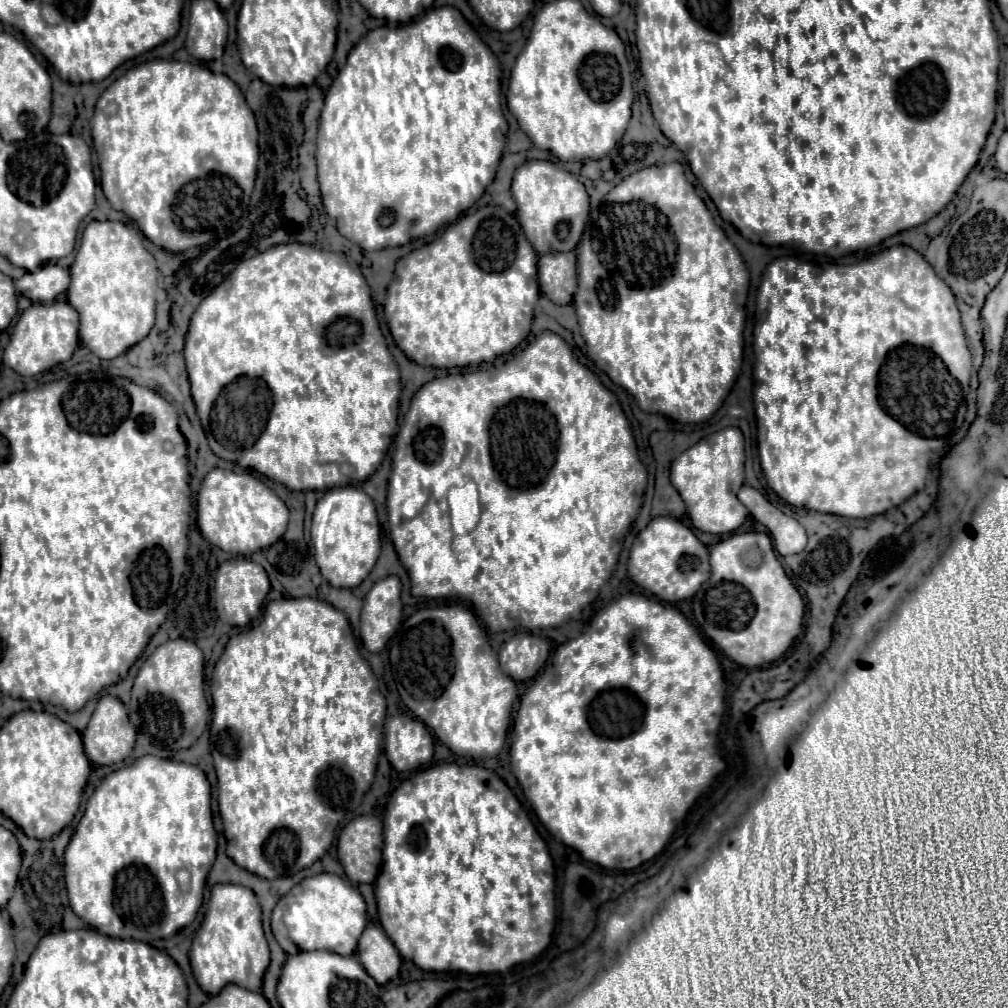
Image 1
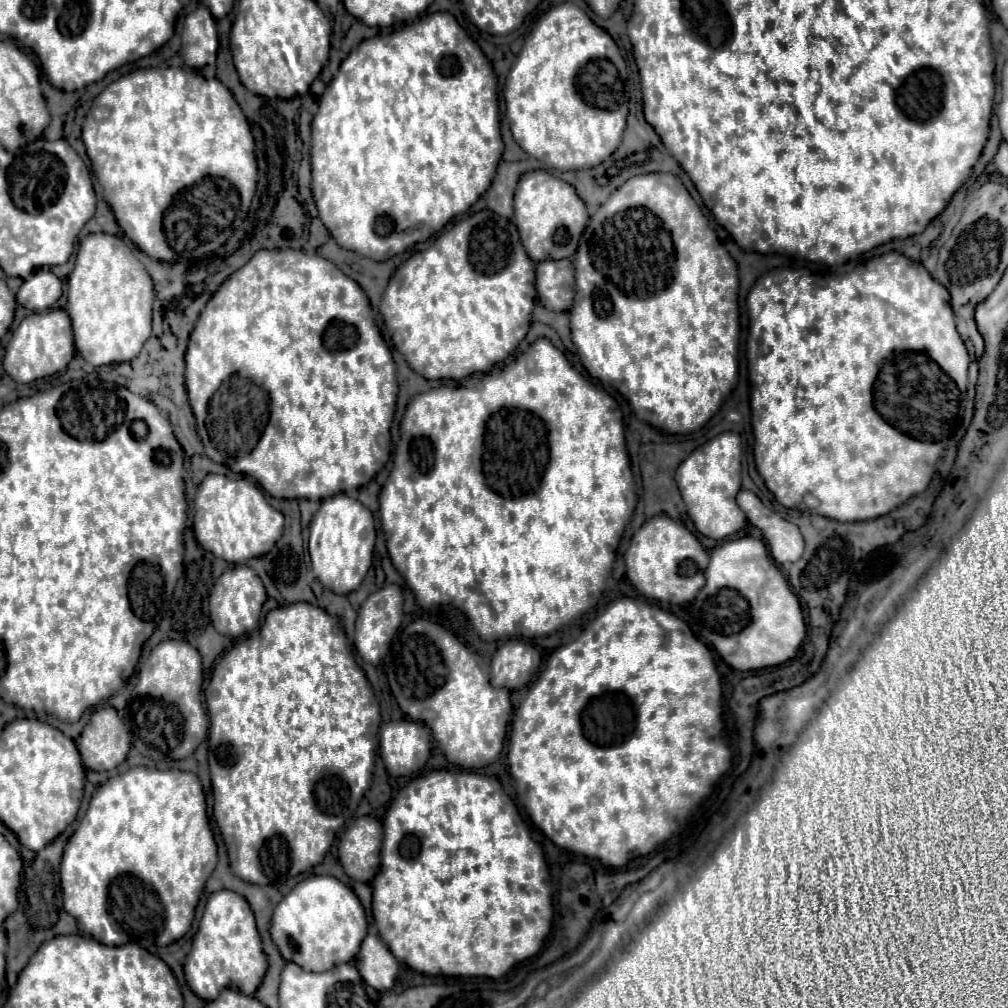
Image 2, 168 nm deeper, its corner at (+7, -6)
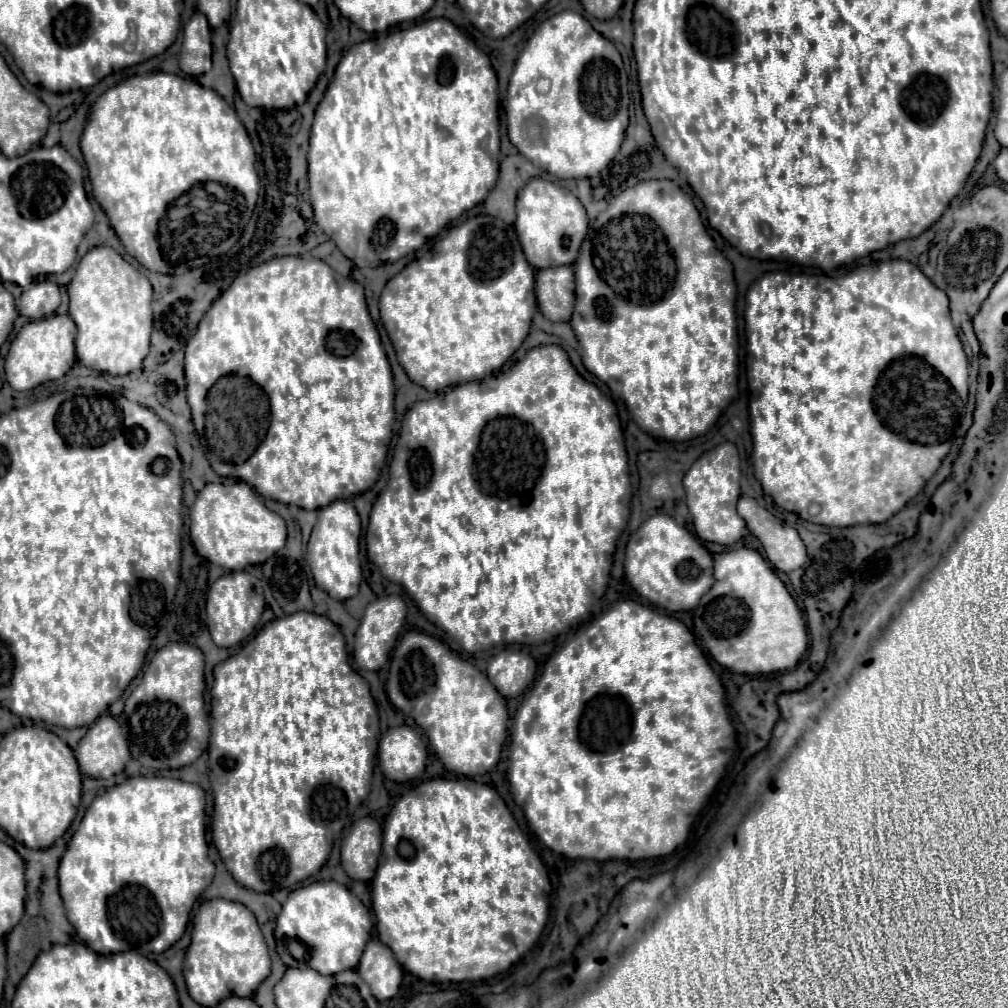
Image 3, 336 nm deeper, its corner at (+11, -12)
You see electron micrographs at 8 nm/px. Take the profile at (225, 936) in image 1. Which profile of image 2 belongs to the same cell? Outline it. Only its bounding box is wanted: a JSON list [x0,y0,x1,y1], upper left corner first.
[185,890,267,1000]

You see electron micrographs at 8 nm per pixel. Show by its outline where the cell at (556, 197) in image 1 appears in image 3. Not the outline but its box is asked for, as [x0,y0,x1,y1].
[515,178,589,270]

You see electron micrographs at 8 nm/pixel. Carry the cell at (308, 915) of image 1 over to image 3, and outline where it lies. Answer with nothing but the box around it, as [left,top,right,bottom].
[275,880,373,976]

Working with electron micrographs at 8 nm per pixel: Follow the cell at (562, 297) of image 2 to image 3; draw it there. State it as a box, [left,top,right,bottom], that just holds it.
[537,266,575,322]

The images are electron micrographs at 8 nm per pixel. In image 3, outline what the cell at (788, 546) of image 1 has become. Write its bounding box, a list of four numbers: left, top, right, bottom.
[737,498,807,572]

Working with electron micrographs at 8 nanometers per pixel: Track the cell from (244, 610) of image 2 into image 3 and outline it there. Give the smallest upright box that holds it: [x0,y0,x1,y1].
[207,572,265,648]

